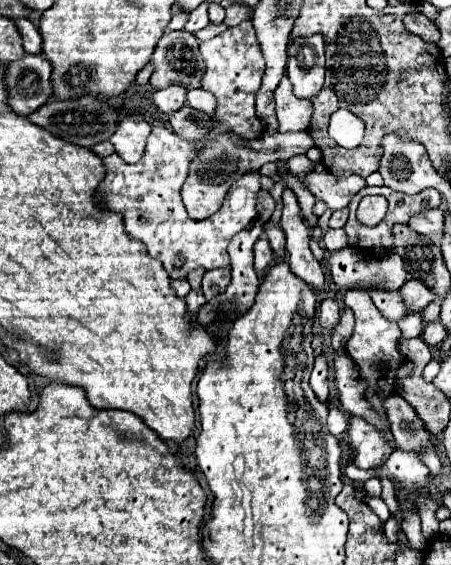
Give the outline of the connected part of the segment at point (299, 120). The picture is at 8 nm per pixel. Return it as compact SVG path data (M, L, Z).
M286 73L274 93L274 99L276 99L276 115L278 115L282 133L308 131L308 125L312 119L312 103L306 99L294 97L292 83L288 81Z

